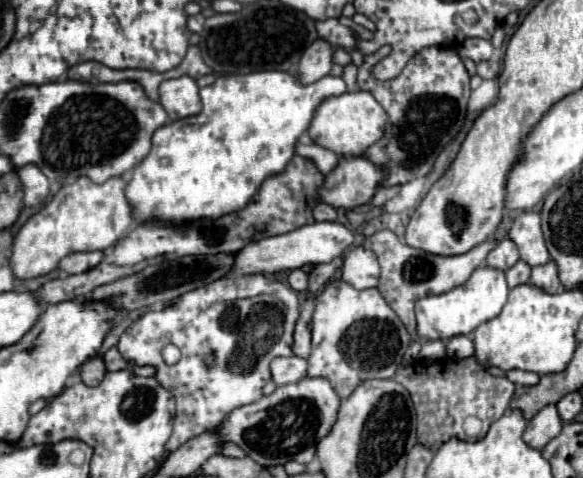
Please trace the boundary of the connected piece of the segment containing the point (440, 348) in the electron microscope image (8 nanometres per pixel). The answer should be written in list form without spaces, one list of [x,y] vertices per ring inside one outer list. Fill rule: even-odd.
[[[423,342],[421,352],[419,352],[421,360],[443,360],[445,358],[445,344],[443,342]]]

